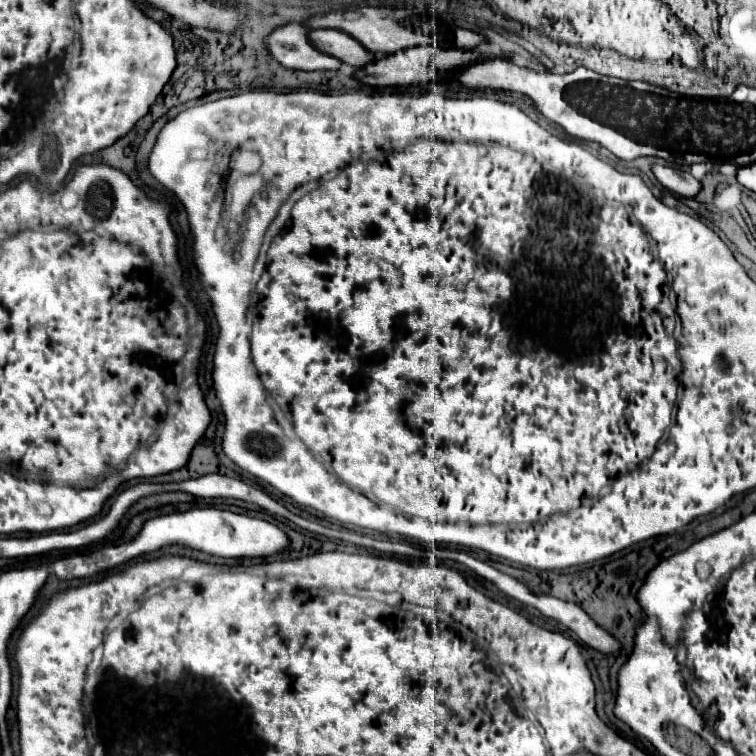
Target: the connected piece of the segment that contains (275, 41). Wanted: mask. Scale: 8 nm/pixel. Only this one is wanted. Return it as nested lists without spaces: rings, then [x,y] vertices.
[[[290,22],[274,28],[266,36],[266,48],[276,62],[292,70],[338,70],[342,66],[334,56],[312,48],[304,24]]]

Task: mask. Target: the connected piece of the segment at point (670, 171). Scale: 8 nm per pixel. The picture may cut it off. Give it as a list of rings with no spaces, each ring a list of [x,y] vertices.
[[[652,164],[652,174],[664,188],[672,190],[678,196],[692,198],[700,190],[700,182],[690,172],[676,170],[676,168],[662,166],[662,164]]]

